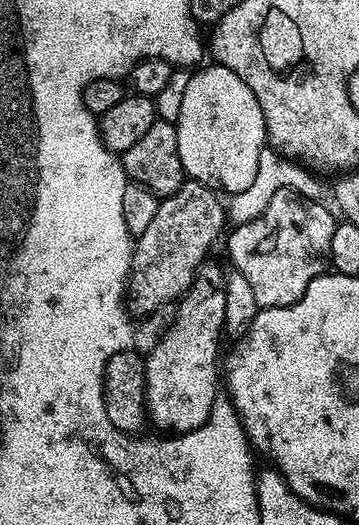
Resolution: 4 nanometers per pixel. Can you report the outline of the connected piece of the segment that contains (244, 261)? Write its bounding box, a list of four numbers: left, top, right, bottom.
[227,190,338,308]

